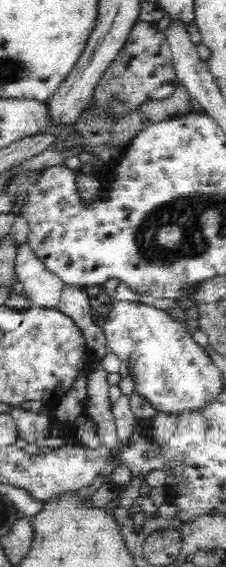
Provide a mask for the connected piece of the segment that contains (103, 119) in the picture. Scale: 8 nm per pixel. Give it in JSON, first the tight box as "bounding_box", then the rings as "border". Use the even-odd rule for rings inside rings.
{"bounding_box":[57,21,180,147],"border":[[[136,21],[132,25],[132,29],[128,31],[126,43],[124,47],[116,53],[116,57],[112,63],[108,65],[108,69],[102,73],[100,81],[94,87],[94,93],[90,97],[90,103],[84,107],[82,113],[76,119],[75,133],[62,143],[57,143],[62,147],[94,147],[94,145],[102,145],[108,143],[111,138],[111,131],[114,124],[125,115],[136,111],[146,102],[163,100],[170,97],[180,86],[180,81],[173,66],[173,54],[165,34],[165,30],[159,30],[156,22]]]}

